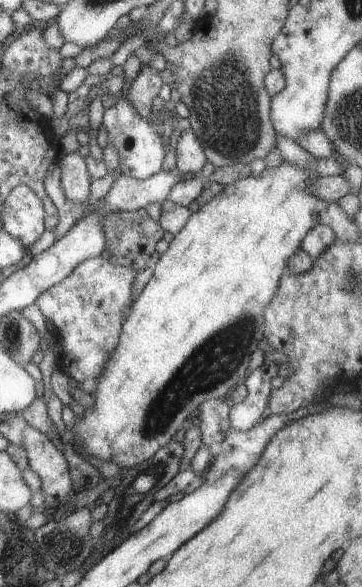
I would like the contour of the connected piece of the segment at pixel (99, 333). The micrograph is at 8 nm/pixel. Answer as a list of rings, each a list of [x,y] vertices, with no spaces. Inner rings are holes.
[[[102,256],[93,257],[81,261],[66,279],[43,291],[40,297],[35,299],[34,304],[43,312],[45,318],[53,322],[61,335],[63,362],[58,368],[69,377],[72,386],[78,386],[88,395],[97,387],[97,377],[105,369],[105,361],[109,359],[109,355],[117,347],[121,327],[127,320],[127,315],[131,313],[131,307],[134,303],[133,281],[137,275],[138,273],[135,273],[133,269],[112,265],[108,259],[104,259]]]

